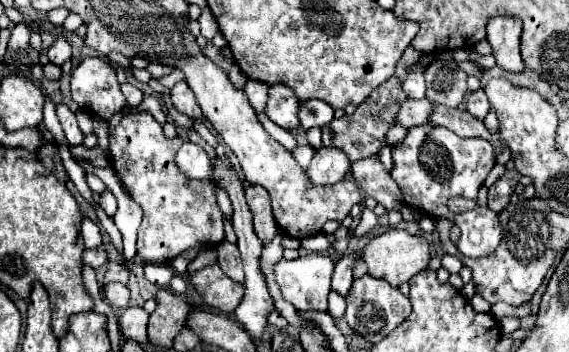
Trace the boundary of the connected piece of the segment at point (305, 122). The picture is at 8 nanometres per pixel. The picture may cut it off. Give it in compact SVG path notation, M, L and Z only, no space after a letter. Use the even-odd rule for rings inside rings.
M309 99L299 103L299 121L303 129L311 127L323 127L333 119L333 107L319 101L319 99Z

